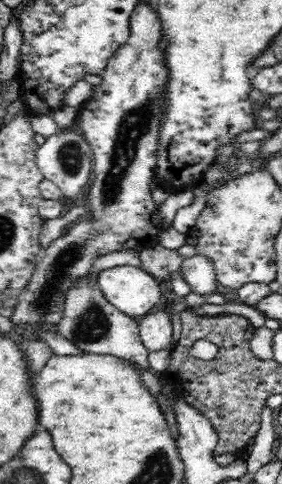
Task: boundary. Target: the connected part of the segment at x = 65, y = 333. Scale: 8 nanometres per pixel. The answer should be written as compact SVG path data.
M88 275L81 279L79 287L67 292L64 316L57 329L59 334L83 351L120 357L122 360L136 362L142 367L150 367L149 350L143 346L139 337L138 319L119 312L111 302L107 302L103 292L99 290L98 281L90 283Z

